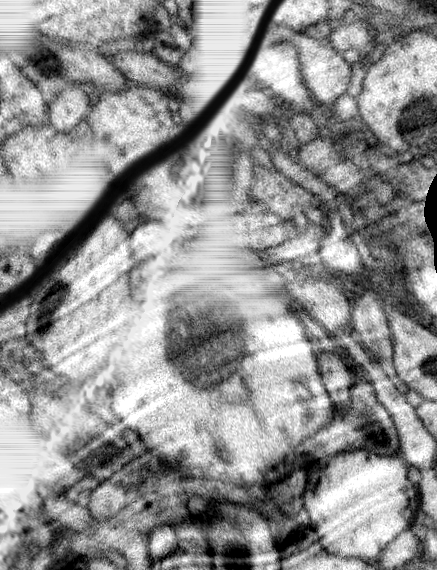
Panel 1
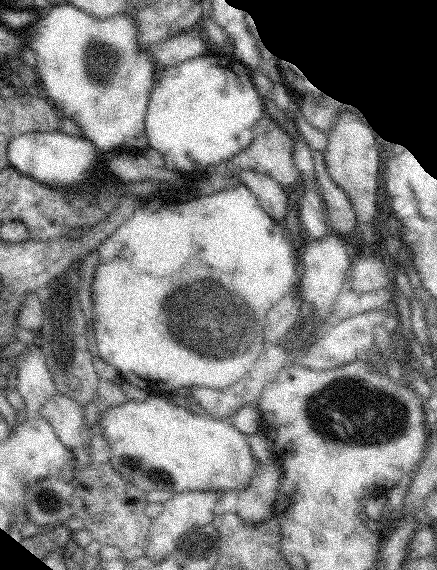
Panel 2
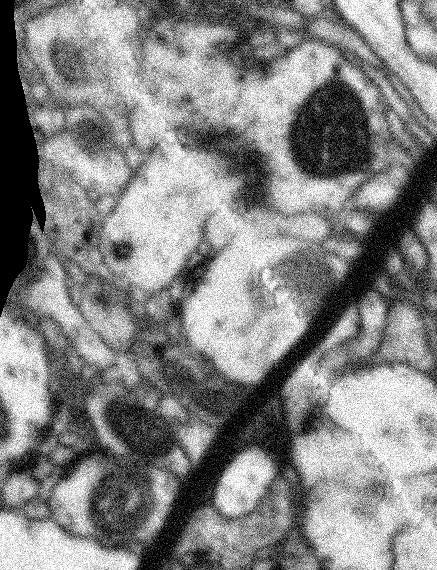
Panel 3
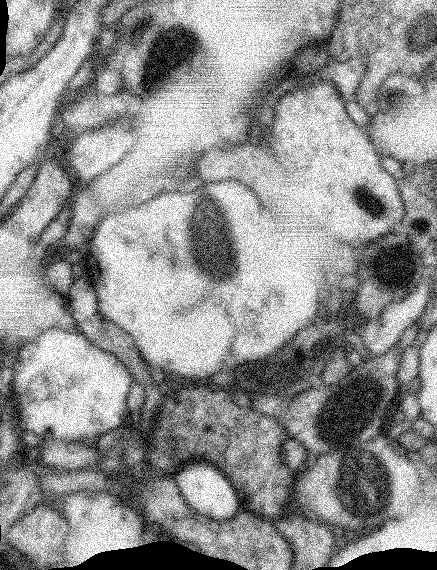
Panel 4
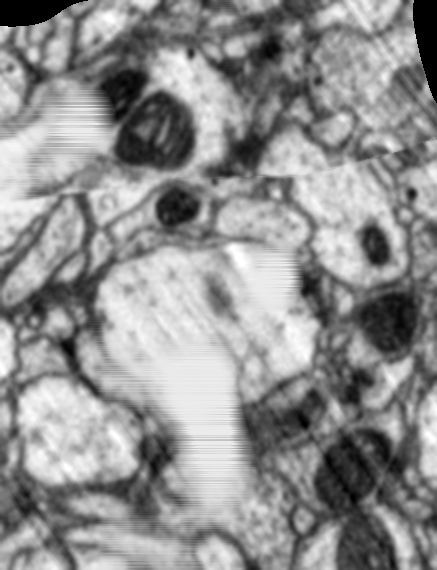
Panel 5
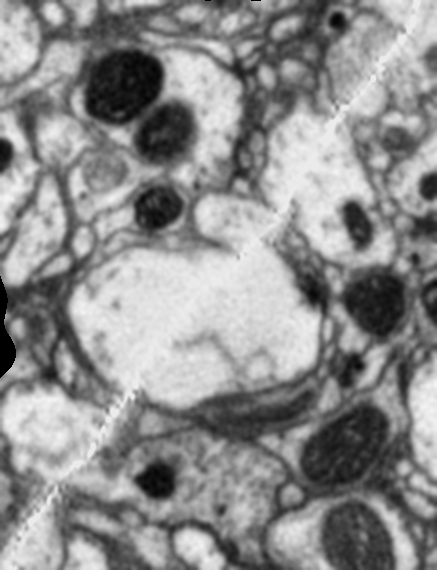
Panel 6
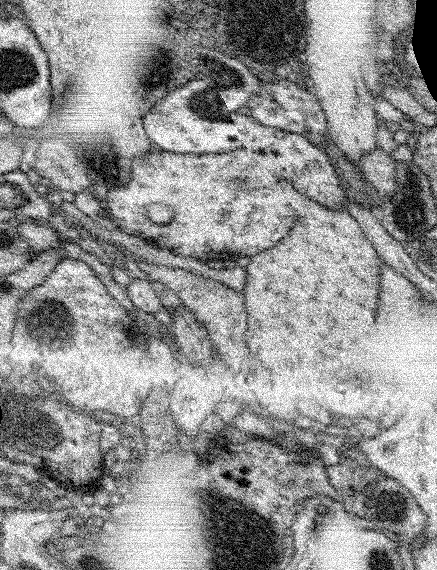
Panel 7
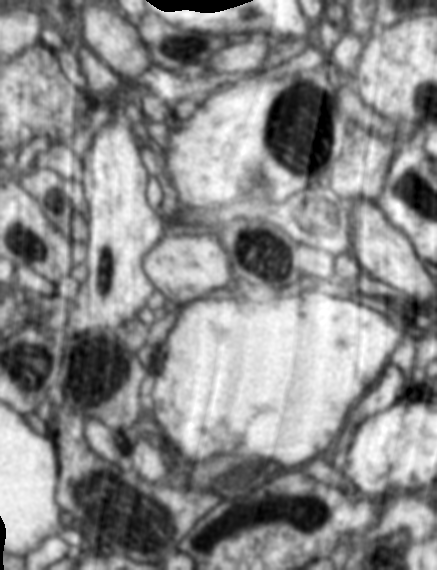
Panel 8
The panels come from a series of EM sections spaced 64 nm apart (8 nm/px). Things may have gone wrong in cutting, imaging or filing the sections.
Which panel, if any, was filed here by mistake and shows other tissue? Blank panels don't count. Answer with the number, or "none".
7

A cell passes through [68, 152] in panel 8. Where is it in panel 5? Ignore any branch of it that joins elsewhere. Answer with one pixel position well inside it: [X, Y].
[330, 132]

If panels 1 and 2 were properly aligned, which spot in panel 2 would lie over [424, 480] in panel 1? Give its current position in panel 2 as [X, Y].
[258, 70]

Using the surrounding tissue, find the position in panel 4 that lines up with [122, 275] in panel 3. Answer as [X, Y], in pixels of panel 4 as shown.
[380, 236]

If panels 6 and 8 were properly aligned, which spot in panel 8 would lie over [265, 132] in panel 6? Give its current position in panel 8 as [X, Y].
[142, 181]

